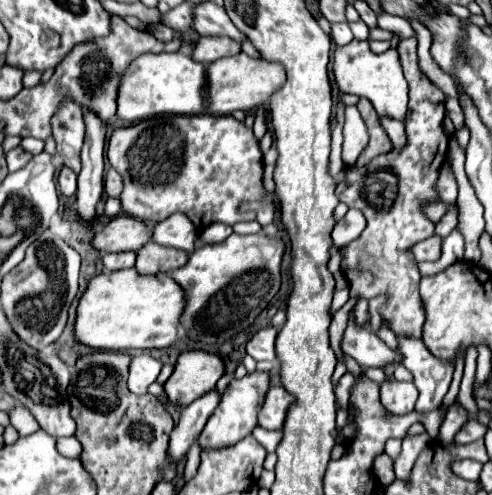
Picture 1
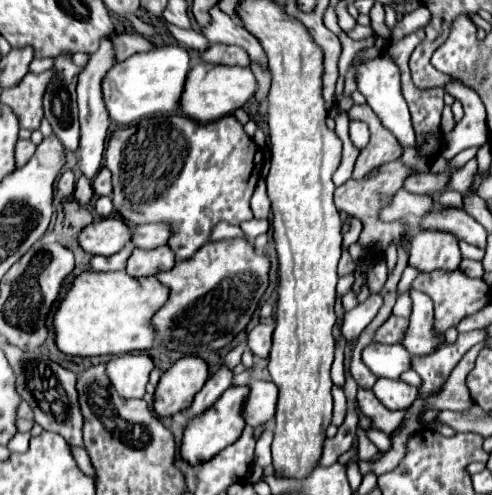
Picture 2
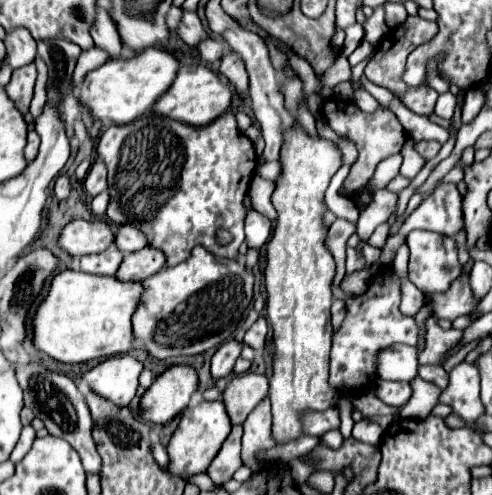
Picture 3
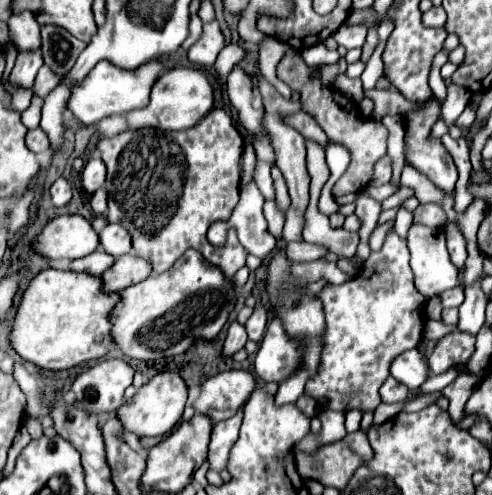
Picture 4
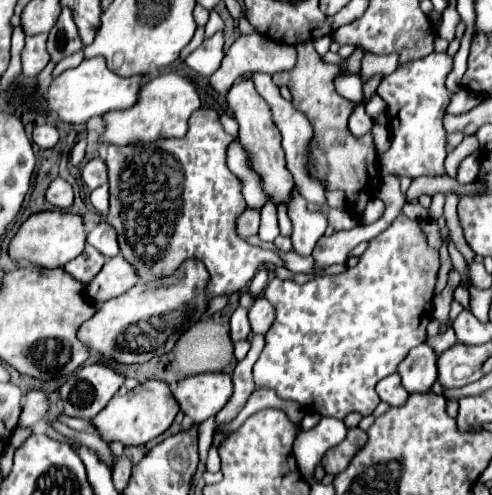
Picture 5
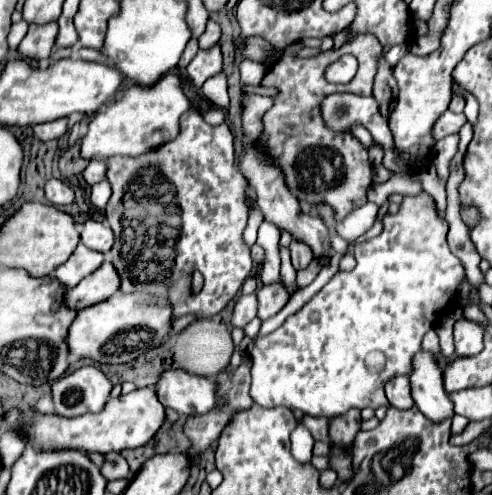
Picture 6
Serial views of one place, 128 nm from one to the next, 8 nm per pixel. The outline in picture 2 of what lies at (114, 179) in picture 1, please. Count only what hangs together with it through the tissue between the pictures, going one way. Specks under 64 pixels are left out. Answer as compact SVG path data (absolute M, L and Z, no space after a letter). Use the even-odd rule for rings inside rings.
M106 166L100 168L96 180L92 182L92 188L94 188L96 196L110 196L112 194L112 174L108 172Z

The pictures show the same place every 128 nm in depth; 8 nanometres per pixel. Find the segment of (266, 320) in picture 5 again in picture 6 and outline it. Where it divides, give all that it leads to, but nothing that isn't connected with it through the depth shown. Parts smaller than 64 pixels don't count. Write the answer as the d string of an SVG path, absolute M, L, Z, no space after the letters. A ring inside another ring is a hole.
M280 284L262 286L256 292L256 296L258 296L258 318L260 320L272 318L280 308L284 308L284 304L290 298L290 294L286 292L286 288L280 288Z

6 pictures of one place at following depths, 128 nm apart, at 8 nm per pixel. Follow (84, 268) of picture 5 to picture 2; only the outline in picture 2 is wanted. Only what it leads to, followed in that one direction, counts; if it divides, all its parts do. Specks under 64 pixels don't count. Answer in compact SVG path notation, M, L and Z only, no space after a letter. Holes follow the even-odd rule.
M128 244L126 248L122 248L120 252L112 254L112 256L92 256L90 260L90 268L96 272L114 272L114 270L124 270L126 262L130 258L134 250L134 244Z

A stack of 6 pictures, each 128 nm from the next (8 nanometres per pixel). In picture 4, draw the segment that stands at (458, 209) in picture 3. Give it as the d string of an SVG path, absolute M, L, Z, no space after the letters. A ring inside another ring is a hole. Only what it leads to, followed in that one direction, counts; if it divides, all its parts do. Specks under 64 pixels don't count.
M430 98L426 102L424 110L418 110L418 112L412 112L412 114L406 116L406 144L408 144L406 160L412 166L420 168L420 172L424 172L438 188L442 188L444 192L452 194L454 186L456 186L456 180L458 180L458 172L456 172L454 160L448 154L448 150L440 144L440 140L428 140L428 132L432 130L432 124L438 120L438 112L440 112L438 102L434 98ZM420 204L414 210L414 224L422 224L428 228L444 228L448 216L440 204Z

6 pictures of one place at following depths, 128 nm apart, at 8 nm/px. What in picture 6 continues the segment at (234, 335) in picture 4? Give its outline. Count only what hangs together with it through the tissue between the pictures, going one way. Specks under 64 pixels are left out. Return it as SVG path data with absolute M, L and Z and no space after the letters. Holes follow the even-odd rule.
M256 294L240 296L232 312L232 326L244 328L254 316L256 316Z

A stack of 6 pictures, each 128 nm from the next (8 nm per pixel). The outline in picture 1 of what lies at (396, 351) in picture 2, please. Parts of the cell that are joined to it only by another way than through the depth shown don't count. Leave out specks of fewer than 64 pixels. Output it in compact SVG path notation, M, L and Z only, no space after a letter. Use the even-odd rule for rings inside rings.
M352 310L349 312L348 325L342 338L342 350L346 356L352 356L362 368L382 368L388 362L400 360L400 354L396 350L390 350L368 326L358 328L352 322Z

